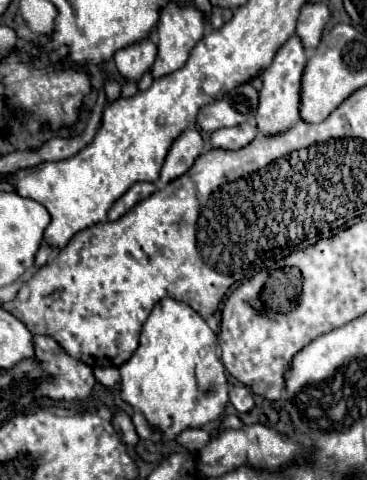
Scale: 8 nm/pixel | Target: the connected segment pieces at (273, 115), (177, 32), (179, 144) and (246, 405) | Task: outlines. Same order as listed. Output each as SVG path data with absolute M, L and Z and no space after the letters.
M292 35L274 55L272 65L262 73L262 89L260 89L260 105L256 113L256 125L262 135L276 135L288 131L292 125L300 121L300 81L306 67L306 49L300 43L298 35Z
M172 1L162 9L160 23L158 23L158 55L156 55L156 61L152 65L152 77L154 79L168 75L186 63L192 47L202 39L206 23L208 23L206 15L194 3L180 5L180 3Z
M186 129L170 147L164 167L160 171L160 181L170 183L172 179L178 179L180 175L184 175L198 159L202 149L204 149L204 143L200 133L196 129Z
M234 385L230 389L230 403L234 405L234 409L238 413L248 413L250 409L254 409L254 395L252 395L250 387Z

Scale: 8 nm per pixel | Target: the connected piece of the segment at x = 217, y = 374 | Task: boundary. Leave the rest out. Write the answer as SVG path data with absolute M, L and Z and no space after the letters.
M170 297L156 303L150 317L146 319L140 335L140 345L136 353L120 367L122 375L122 399L132 407L140 409L144 417L162 431L164 439L174 439L180 431L188 427L204 427L218 419L228 403L228 379L222 361L216 355L218 339L216 333L206 325L206 321L192 311L190 305L174 301Z

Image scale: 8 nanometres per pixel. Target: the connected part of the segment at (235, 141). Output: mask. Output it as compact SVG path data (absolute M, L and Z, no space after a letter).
M242 123L240 127L222 127L220 131L214 131L210 141L212 147L224 147L224 149L240 149L248 145L258 135L256 125Z

